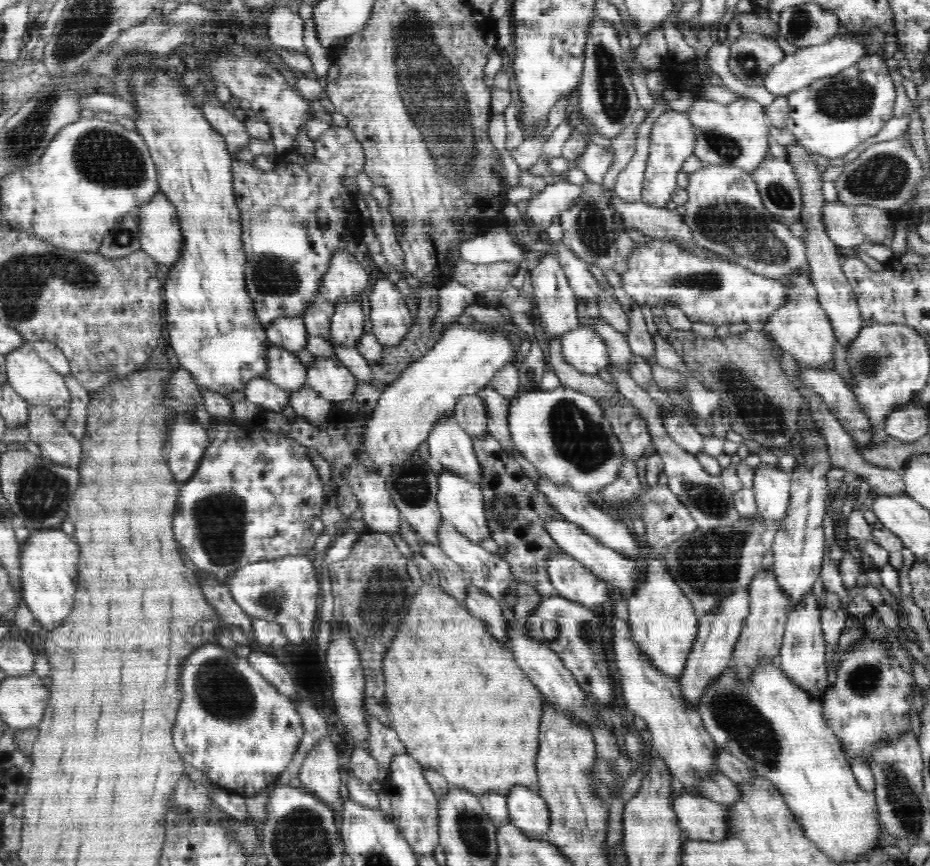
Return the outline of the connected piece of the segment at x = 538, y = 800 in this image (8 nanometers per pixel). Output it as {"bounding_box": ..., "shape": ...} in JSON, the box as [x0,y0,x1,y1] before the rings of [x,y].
{"bounding_box":[506,785,550,841],"shape":[[[516,785],[513,786],[506,795],[509,822],[521,828],[530,839],[549,841],[550,811],[547,802],[538,794],[535,787]]]}

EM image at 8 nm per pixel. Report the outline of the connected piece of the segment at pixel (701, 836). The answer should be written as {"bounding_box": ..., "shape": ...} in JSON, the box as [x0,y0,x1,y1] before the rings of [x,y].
{"bounding_box":[672,792,729,842],"shape":[[[688,792],[675,793],[672,808],[681,828],[682,839],[718,842],[728,834],[729,812],[726,805]]]}

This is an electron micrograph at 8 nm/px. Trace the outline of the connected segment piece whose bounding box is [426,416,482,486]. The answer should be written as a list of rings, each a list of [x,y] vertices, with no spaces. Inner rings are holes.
[[[453,416],[437,420],[436,426],[432,426],[432,431],[428,434],[426,444],[430,447],[430,457],[436,459],[444,470],[454,472],[464,479],[478,484],[478,486],[482,482],[482,469],[478,463],[478,456],[474,453],[472,437],[460,427]]]

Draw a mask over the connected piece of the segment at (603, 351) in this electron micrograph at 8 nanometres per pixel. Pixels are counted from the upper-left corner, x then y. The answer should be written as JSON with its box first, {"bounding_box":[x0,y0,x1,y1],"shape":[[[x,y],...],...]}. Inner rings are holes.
{"bounding_box":[561,326,610,375],"shape":[[[578,326],[561,336],[562,354],[568,364],[584,374],[596,375],[610,362],[607,346],[594,330]]]}

